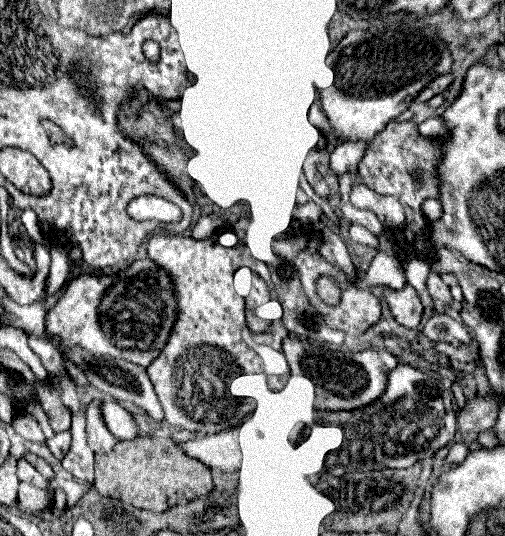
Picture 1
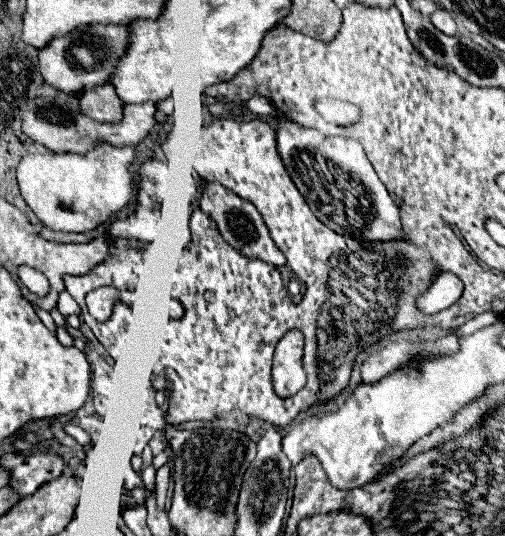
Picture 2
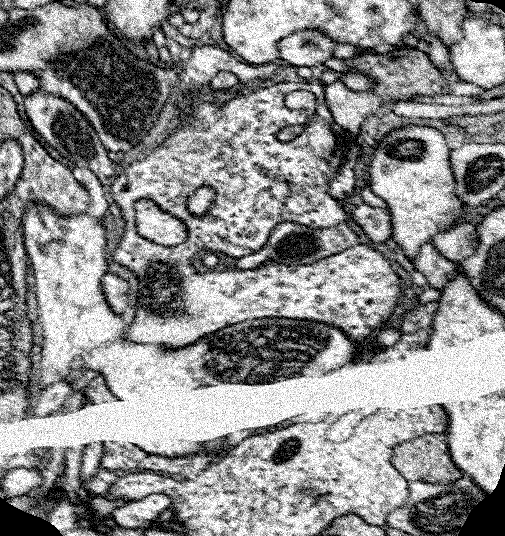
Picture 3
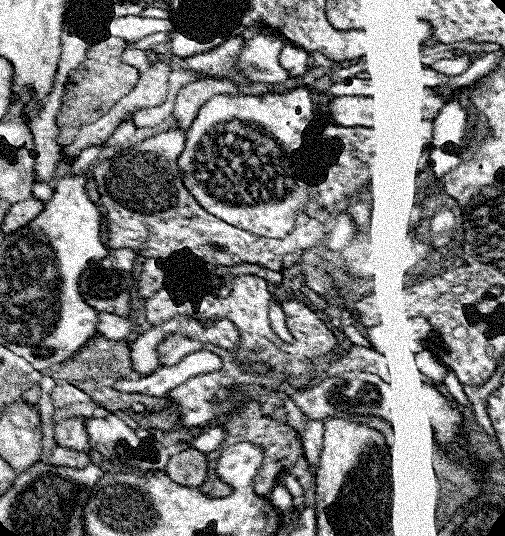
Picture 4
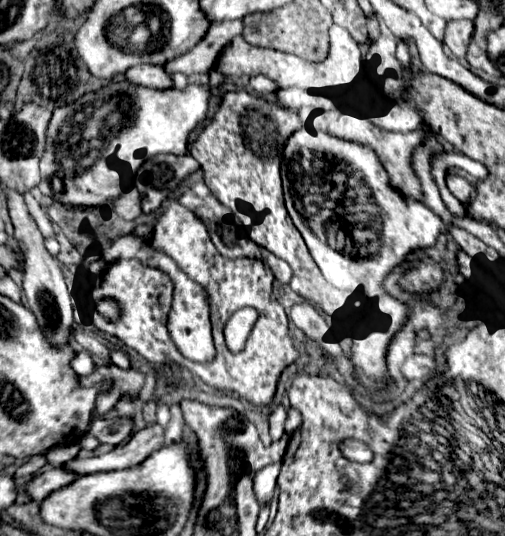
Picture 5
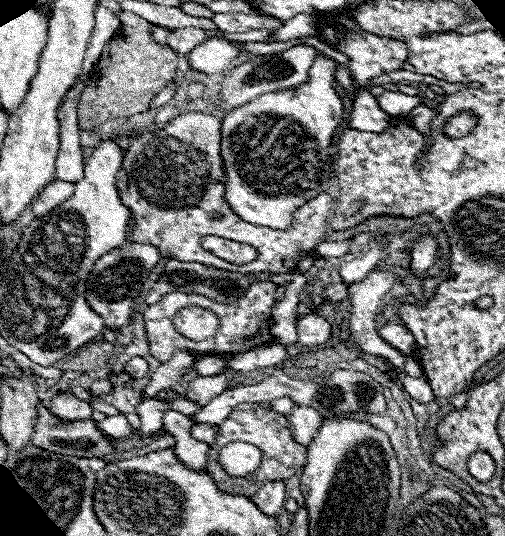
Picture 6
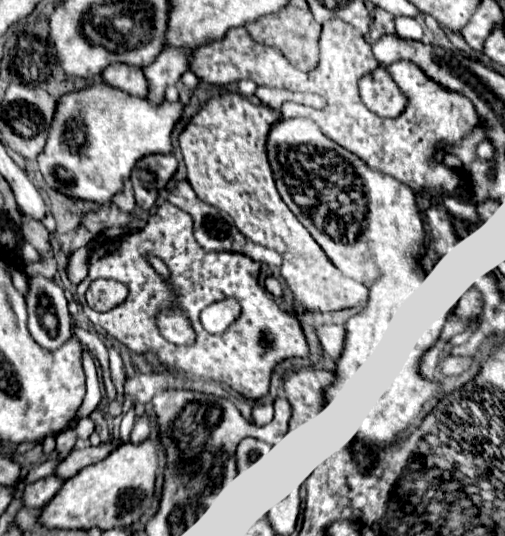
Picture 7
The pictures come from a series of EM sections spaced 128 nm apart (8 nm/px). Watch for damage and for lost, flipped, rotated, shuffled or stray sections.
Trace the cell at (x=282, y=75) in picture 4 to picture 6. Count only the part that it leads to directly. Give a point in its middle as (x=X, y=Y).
(x=286, y=71)

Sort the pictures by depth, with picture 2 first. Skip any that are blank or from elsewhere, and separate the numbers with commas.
2, 3, 7, 5, 4, 6, 1

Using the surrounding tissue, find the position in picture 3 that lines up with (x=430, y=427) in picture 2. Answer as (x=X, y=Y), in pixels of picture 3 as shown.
(x=30, y=303)

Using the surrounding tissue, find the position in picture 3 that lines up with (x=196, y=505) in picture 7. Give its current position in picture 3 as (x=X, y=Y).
(x=66, y=62)

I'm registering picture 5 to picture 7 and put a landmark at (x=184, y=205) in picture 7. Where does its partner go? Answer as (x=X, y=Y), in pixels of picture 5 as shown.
(x=200, y=203)

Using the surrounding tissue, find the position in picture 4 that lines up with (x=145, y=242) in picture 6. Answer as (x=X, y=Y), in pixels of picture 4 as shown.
(x=127, y=245)

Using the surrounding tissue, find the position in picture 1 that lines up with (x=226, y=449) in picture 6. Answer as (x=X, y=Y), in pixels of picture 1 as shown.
(x=419, y=192)

